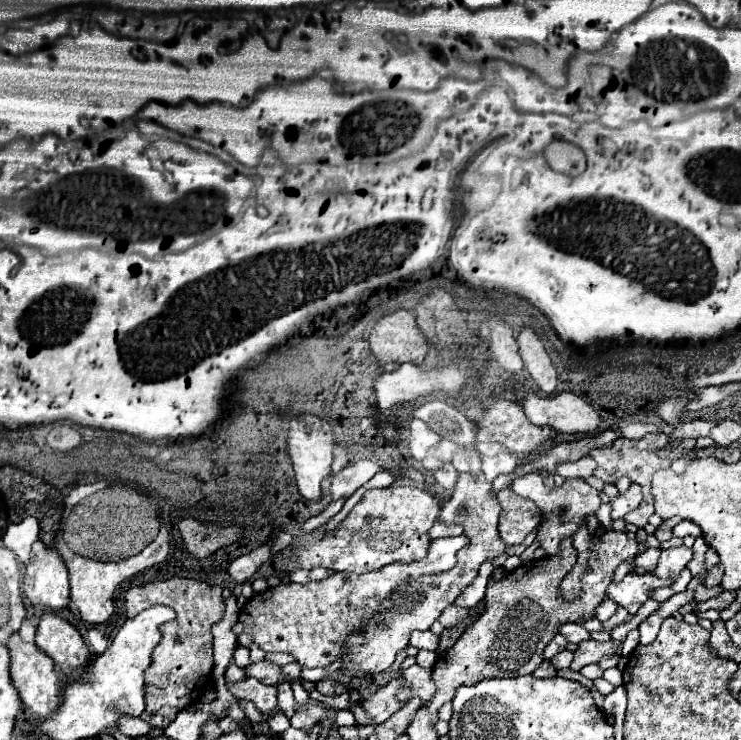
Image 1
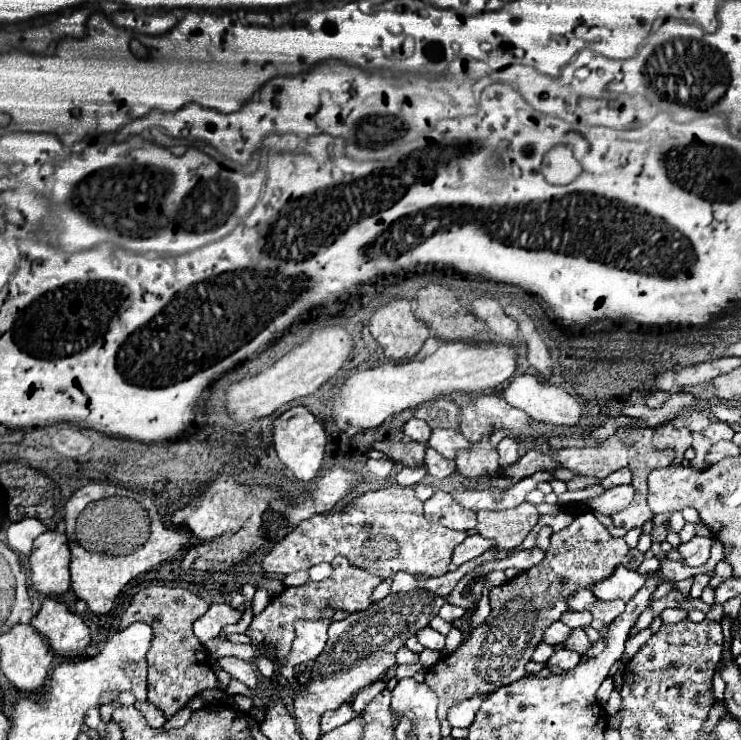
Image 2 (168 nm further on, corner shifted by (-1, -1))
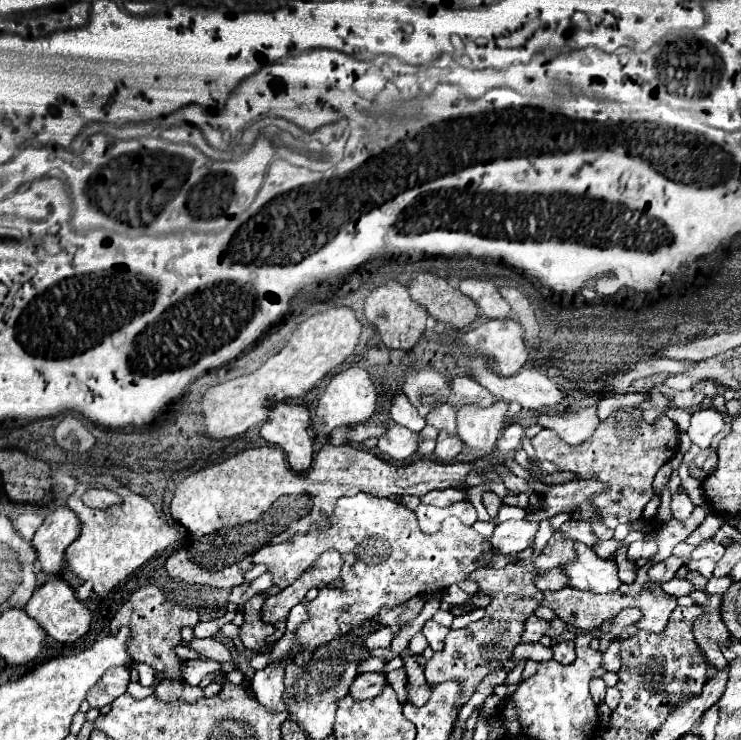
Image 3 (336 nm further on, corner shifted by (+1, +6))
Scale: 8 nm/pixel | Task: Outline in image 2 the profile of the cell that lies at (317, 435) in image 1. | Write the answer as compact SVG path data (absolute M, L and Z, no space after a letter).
M297 406L297 408L291 408L285 414L281 414L273 426L275 426L273 446L275 446L279 460L295 474L295 478L299 478L303 482L311 482L319 474L323 458L325 458L327 438L325 438L323 424L307 408Z

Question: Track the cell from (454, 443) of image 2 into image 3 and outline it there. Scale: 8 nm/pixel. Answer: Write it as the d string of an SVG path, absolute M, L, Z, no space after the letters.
M449 403L437 405L435 409L431 409L431 413L425 417L425 421L427 421L427 425L433 425L437 429L445 429L449 433L455 433L455 429L457 429L455 409Z

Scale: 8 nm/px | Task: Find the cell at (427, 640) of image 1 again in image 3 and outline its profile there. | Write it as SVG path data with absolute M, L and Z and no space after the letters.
M427 621L425 627L423 627L423 633L425 633L425 637L429 641L429 647L433 651L443 651L443 647L445 647L445 635L449 633L447 627L437 625L435 621Z

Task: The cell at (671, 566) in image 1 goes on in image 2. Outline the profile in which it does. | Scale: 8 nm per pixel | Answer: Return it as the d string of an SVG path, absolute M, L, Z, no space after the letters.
M695 536L693 540L689 540L687 544L681 544L677 550L683 558L685 564L689 566L701 566L709 560L709 548L711 548L713 538L705 538L705 536Z

